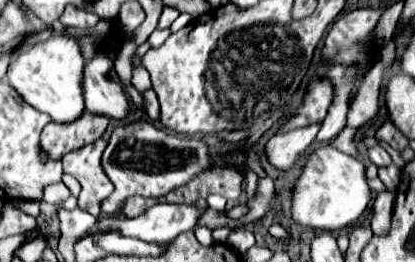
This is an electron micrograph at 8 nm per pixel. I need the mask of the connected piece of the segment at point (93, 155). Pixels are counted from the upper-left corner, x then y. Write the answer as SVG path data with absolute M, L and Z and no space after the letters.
M97 140L63 156L63 170L81 184L79 206L93 216L99 216L101 200L113 192L113 184L109 184L109 178L101 172L101 152L105 144L105 140Z

